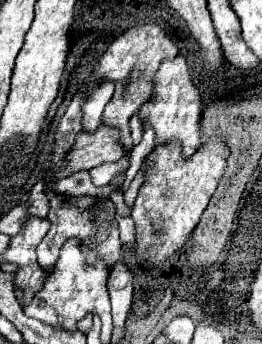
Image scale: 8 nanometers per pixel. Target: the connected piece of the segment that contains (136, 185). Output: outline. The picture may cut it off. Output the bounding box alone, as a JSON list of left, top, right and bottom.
[124,171,144,205]

